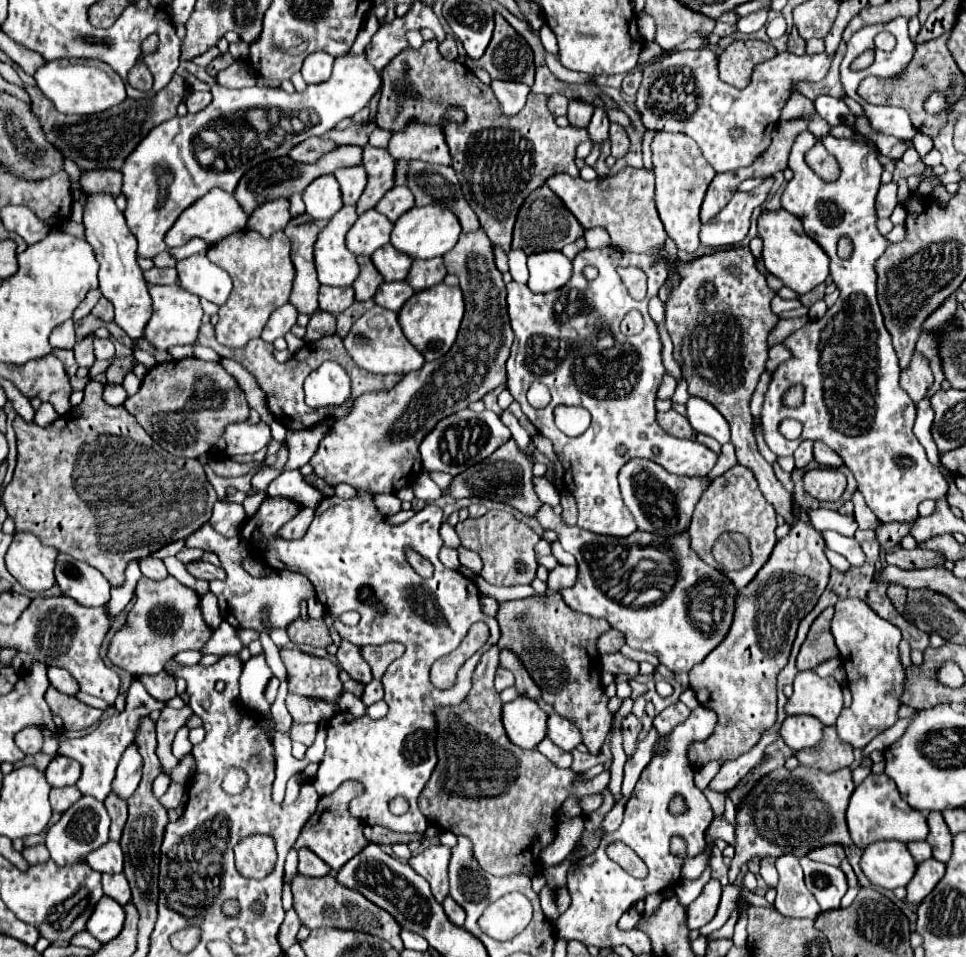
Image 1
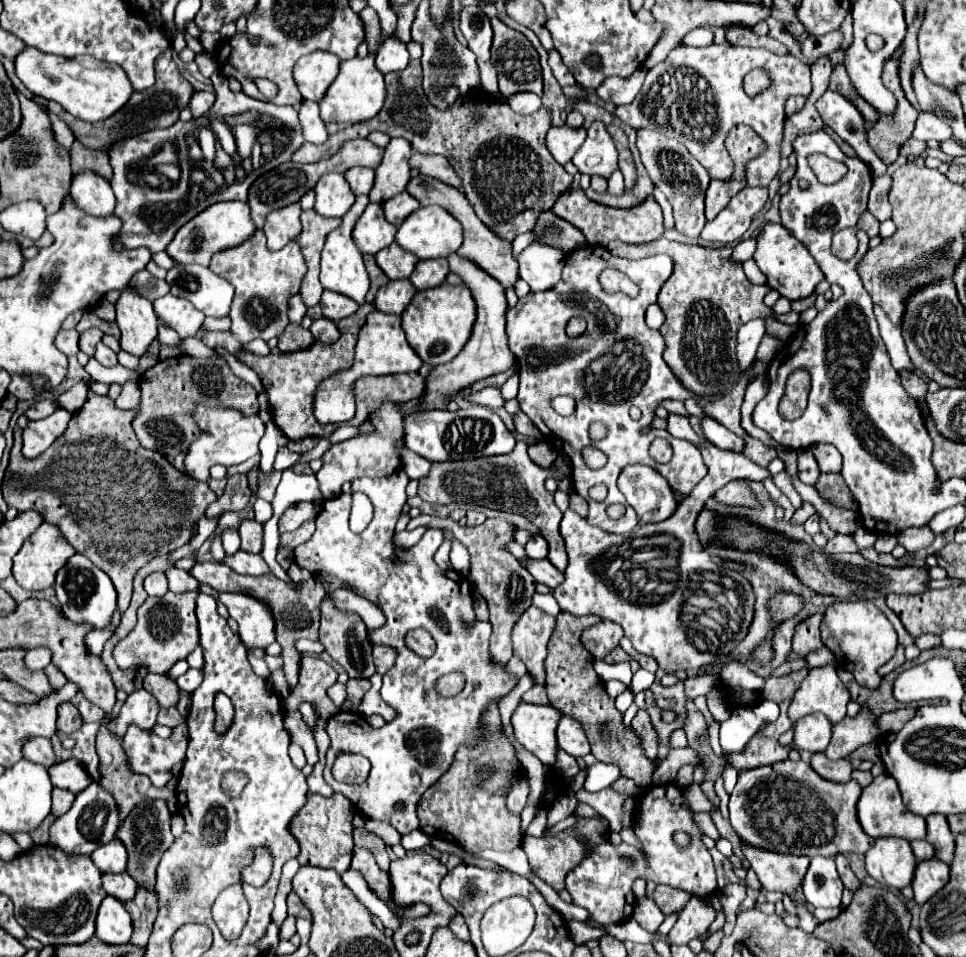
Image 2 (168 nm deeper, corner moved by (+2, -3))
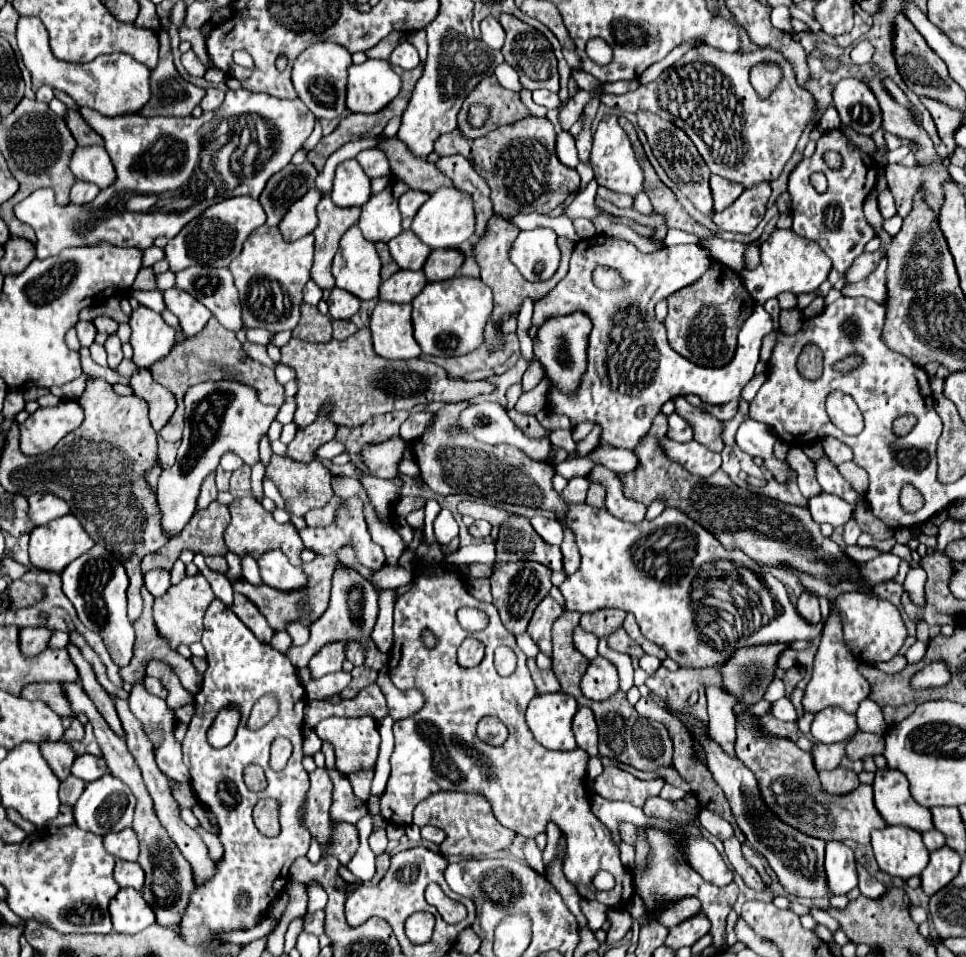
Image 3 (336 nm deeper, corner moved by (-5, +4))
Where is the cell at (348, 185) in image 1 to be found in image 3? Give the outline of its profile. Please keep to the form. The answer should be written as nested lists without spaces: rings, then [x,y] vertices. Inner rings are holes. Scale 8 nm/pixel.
[[[370,148],[370,150],[362,150],[356,156],[358,164],[362,166],[362,170],[366,172],[368,178],[380,178],[380,176],[388,176],[390,174],[390,166],[388,166],[388,158],[384,156],[382,150]]]

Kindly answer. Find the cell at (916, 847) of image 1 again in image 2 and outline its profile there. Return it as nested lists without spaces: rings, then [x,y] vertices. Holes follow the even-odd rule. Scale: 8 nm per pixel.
[[[923,839],[921,841],[913,841],[911,847],[913,847],[913,853],[915,853],[917,861],[923,861],[923,859],[931,859],[933,857],[933,845],[927,843],[927,841],[923,841]]]

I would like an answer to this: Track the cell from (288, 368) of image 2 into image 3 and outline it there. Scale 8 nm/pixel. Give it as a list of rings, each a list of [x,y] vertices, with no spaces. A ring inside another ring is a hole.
[[[362,328],[346,340],[330,340],[326,344],[312,344],[300,338],[290,338],[286,346],[280,348],[280,362],[296,372],[296,428],[306,428],[314,420],[326,402],[332,402],[332,412],[328,420],[336,426],[360,426],[376,414],[386,414],[392,410],[410,410],[416,404],[428,402],[462,402],[476,394],[490,392],[492,386],[486,382],[464,382],[450,380],[444,368],[426,362],[422,358],[414,360],[384,360],[374,354],[370,330]]]

